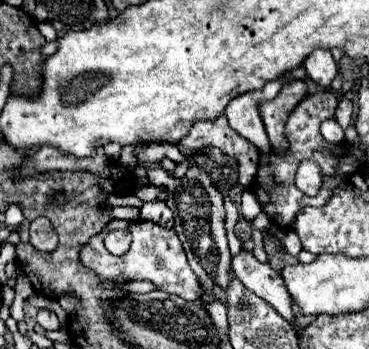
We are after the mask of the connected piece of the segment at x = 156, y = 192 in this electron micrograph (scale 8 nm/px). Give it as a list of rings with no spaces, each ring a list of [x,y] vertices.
[[[140,187],[136,193],[136,197],[140,197],[142,201],[154,201],[154,199],[160,199],[160,201],[166,201],[166,187]]]

